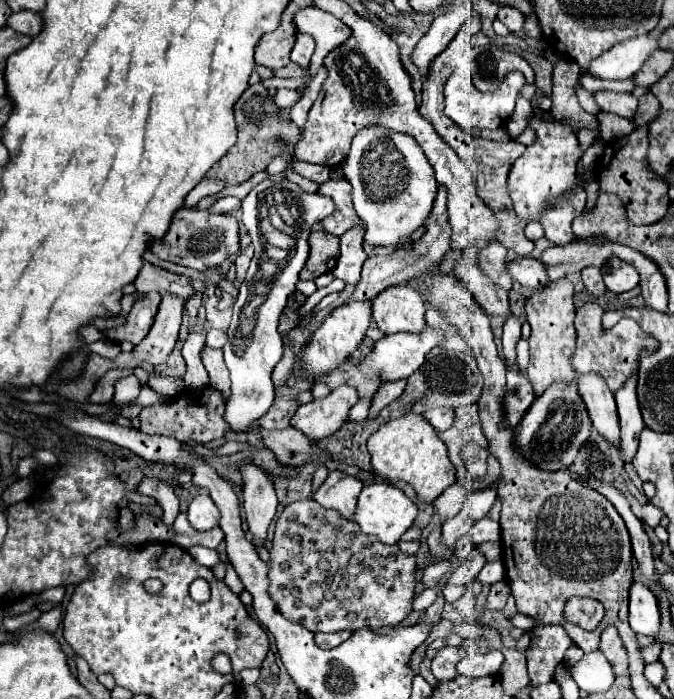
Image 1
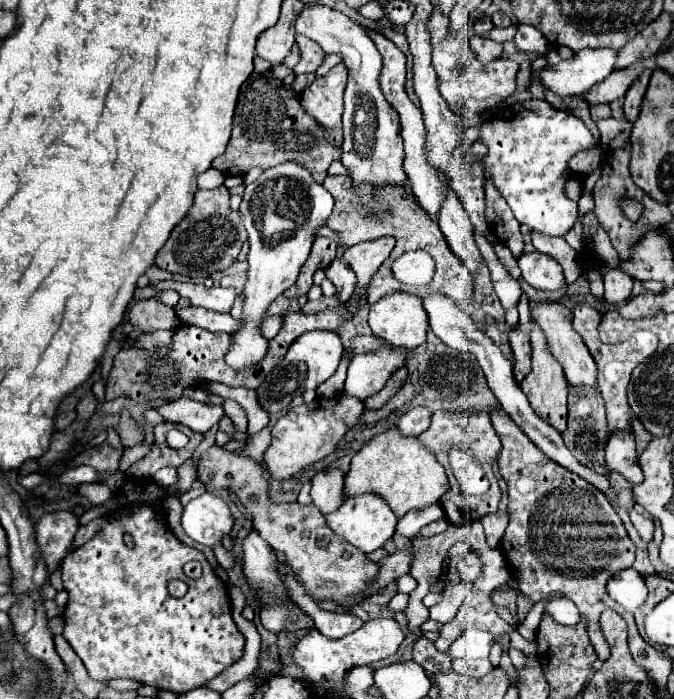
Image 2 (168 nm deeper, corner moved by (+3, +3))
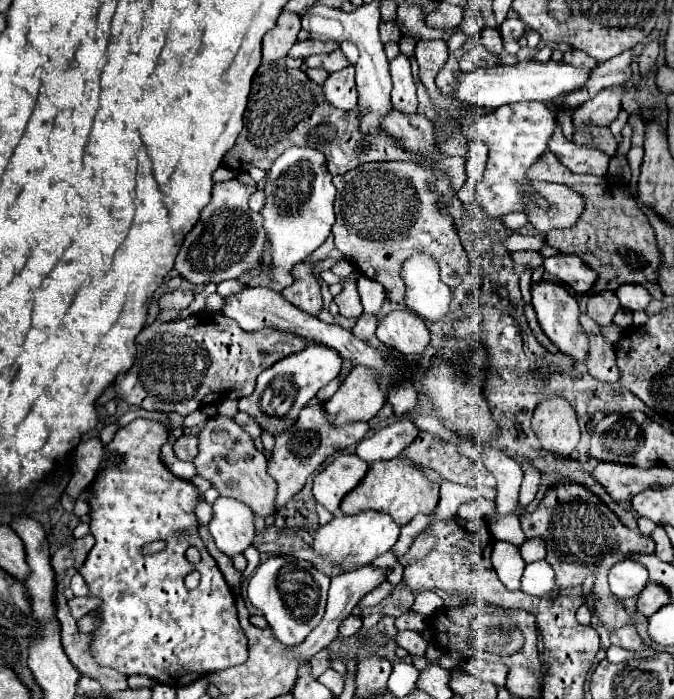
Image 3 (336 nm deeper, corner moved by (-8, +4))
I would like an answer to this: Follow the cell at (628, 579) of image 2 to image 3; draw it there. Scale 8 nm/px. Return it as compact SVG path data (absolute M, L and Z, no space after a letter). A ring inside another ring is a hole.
M620 561L608 575L610 591L620 599L636 599L648 585L648 571L638 561Z

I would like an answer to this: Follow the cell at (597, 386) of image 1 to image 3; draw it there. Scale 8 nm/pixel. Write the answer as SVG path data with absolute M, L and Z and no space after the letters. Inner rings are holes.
M540 281L536 287L532 287L532 305L534 305L540 327L544 329L548 339L560 349L560 353L574 359L574 361L578 361L578 363L586 363L590 343L588 343L586 331L580 325L578 301L560 283Z

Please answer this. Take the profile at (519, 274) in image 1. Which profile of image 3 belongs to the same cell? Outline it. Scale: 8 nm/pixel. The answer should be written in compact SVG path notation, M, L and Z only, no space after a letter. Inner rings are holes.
M554 255L544 259L544 271L558 279L560 283L574 289L574 293L584 295L588 289L592 289L596 281L596 273L584 265L584 261L576 255Z

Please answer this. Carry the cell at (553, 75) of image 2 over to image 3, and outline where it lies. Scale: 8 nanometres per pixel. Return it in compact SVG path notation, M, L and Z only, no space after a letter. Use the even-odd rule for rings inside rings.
M524 61L512 67L488 67L488 69L476 69L472 73L462 73L456 81L454 93L458 99L470 101L478 107L490 107L490 109L498 109L500 105L506 103L516 103L516 101L532 101L532 99L540 99L540 101L552 101L558 99L562 95L574 93L580 87L584 87L584 83L592 77L594 69L586 69L586 67L572 67L564 61L546 61L546 63L536 63L536 61Z

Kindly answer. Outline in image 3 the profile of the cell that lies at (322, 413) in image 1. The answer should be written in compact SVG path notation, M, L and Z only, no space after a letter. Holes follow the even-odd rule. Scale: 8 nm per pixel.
M312 405L312 407L304 407L300 411L298 421L292 425L292 429L276 433L276 445L274 451L270 453L270 461L268 461L268 473L272 473L272 477L278 483L278 497L276 497L276 509L282 509L286 505L286 501L296 495L306 479L332 455L336 455L340 449L358 443L368 431L368 423L366 421L352 421L340 427L334 427L322 405Z

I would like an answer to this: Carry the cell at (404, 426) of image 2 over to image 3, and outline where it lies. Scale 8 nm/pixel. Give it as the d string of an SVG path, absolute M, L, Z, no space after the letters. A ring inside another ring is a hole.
M400 419L376 431L370 439L360 441L356 447L356 453L366 463L372 463L378 459L394 459L418 437L418 433L420 429L410 419Z

